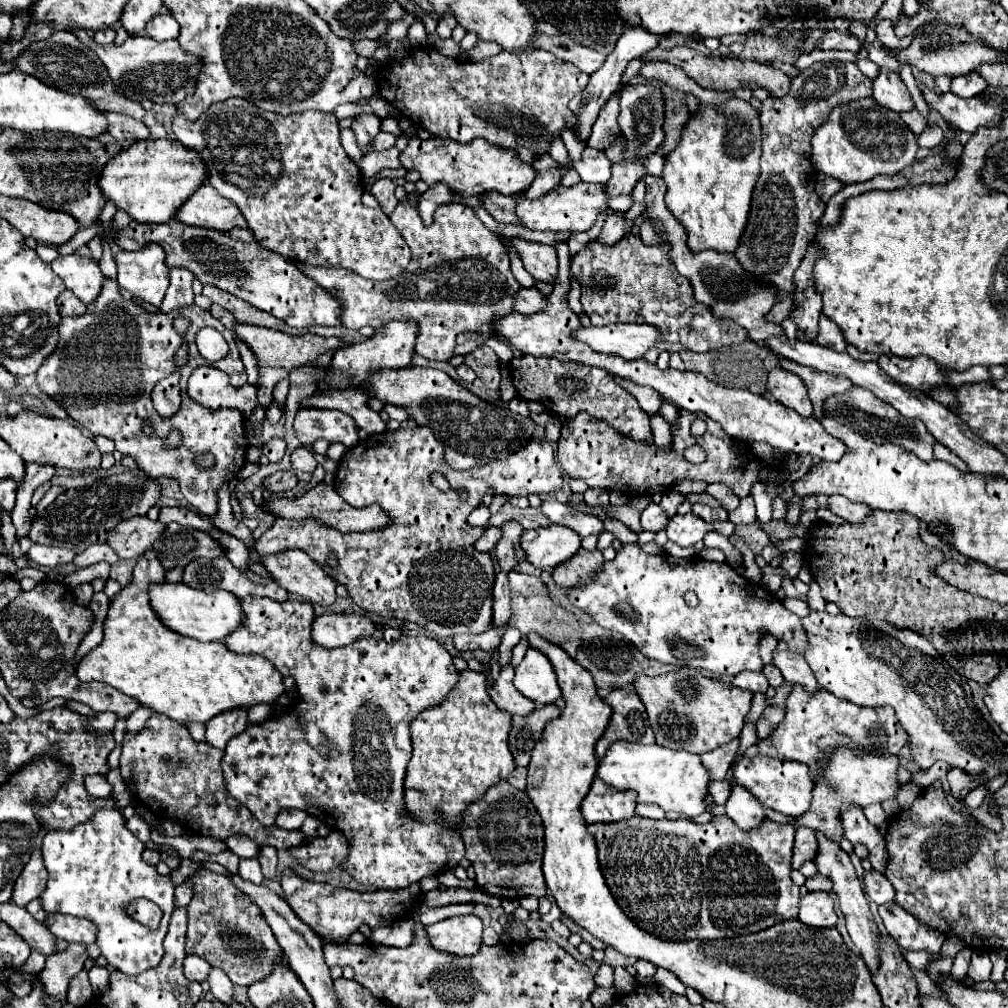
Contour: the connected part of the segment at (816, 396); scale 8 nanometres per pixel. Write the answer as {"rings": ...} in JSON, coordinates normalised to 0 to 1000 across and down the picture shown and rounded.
{"rings":[[[773,358],[773,364],[789,370],[797,376],[797,380],[803,388],[803,394],[807,398],[807,404],[811,404],[811,406],[814,406],[818,396],[822,396],[826,392],[834,392],[846,384],[846,380],[842,380],[838,374],[811,370],[811,366],[799,366],[797,362],[787,362],[787,358]]]}

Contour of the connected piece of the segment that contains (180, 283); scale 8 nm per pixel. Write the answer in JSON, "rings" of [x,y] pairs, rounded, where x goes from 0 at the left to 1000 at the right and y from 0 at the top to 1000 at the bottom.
{"rings":[[[176,265],[170,267],[170,283],[168,283],[162,303],[158,307],[162,311],[168,311],[182,303],[189,303],[191,301],[189,279],[191,279],[191,273],[186,267],[176,267]]]}

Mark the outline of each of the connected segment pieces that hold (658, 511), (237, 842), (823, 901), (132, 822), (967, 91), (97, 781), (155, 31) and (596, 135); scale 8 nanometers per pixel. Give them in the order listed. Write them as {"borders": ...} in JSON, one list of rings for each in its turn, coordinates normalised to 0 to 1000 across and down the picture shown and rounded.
{"borders":[[[[644,499],[644,503],[636,509],[636,523],[638,523],[638,527],[652,529],[662,519],[664,519],[664,515],[662,515],[662,511],[658,509],[658,505],[652,499]]],[[[231,828],[227,830],[227,834],[223,834],[223,838],[227,844],[231,844],[237,850],[255,850],[257,846],[257,838],[251,836],[251,832],[243,828]]],[[[805,884],[793,896],[793,914],[805,920],[828,920],[830,906],[826,892],[818,884]]],[[[132,809],[130,813],[126,813],[126,822],[128,822],[140,836],[148,836],[148,818],[146,818],[138,809]]],[[[967,70],[959,72],[959,74],[945,76],[945,82],[943,82],[943,90],[951,96],[965,96],[965,94],[973,92],[977,86],[979,86],[979,80]]],[[[100,769],[85,770],[83,779],[88,788],[93,792],[107,791],[111,785],[110,779]]],[[[160,13],[148,21],[144,31],[148,33],[148,37],[156,41],[164,41],[164,39],[174,39],[178,35],[178,25],[168,13]]],[[[608,92],[608,96],[595,109],[592,120],[588,122],[588,132],[582,144],[596,150],[604,146],[614,134],[612,116],[614,116],[614,94]]]]}

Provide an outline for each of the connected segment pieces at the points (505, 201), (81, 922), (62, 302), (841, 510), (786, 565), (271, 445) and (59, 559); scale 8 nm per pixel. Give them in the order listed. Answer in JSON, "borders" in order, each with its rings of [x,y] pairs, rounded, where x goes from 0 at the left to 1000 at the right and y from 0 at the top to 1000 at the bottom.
{"borders":[[[[483,191],[479,207],[495,221],[507,221],[507,223],[517,223],[515,215],[511,213],[511,195],[503,195],[497,191]]],[[[47,908],[45,918],[57,932],[64,934],[78,934],[78,936],[92,936],[96,928],[96,920],[88,912],[68,910],[68,908]]],[[[64,287],[64,289],[61,291],[61,295],[57,297],[57,303],[59,303],[59,311],[61,311],[61,313],[82,313],[84,307],[86,307],[84,301],[78,299],[78,297],[74,295],[74,291],[68,289],[68,287]]],[[[834,491],[822,493],[822,505],[844,521],[854,521],[854,517],[858,517],[858,513],[862,513],[862,509],[864,509],[864,505],[860,501],[850,501]]],[[[778,548],[777,552],[777,564],[786,574],[790,573],[794,564],[796,563],[796,557],[794,552],[788,548]]],[[[271,434],[271,436],[261,443],[261,451],[263,451],[269,459],[277,459],[277,457],[281,455],[283,447],[285,447],[285,439],[283,439],[283,436],[279,436],[279,434]]],[[[31,541],[31,545],[27,547],[27,555],[37,559],[37,561],[43,561],[43,563],[49,563],[53,564],[55,561],[61,561],[61,559],[68,559],[72,557],[74,549],[70,545],[61,545],[61,543],[47,543],[47,541]]]]}

